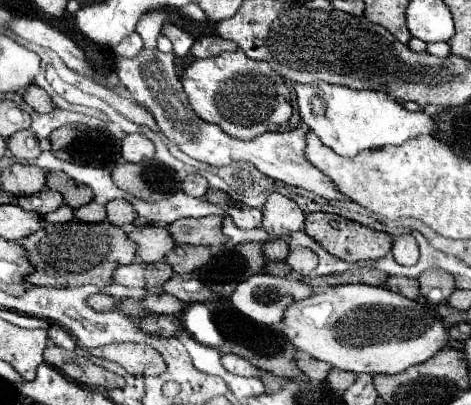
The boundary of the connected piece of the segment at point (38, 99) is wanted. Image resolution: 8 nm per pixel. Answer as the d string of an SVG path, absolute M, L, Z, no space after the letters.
M28 85L26 89L24 89L24 101L34 109L34 111L38 111L38 113L48 113L48 111L52 111L52 107L54 107L54 103L52 103L52 99L50 99L50 95L42 89L42 87L38 87L38 85Z

